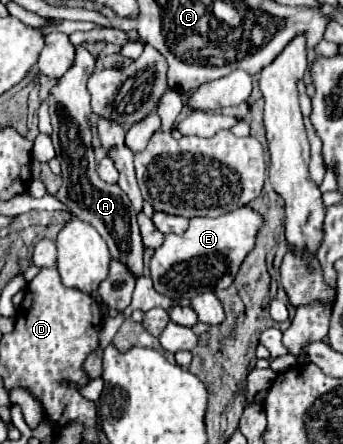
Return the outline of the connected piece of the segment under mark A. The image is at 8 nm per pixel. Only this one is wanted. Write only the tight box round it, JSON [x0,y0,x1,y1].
[47,45,143,279]

